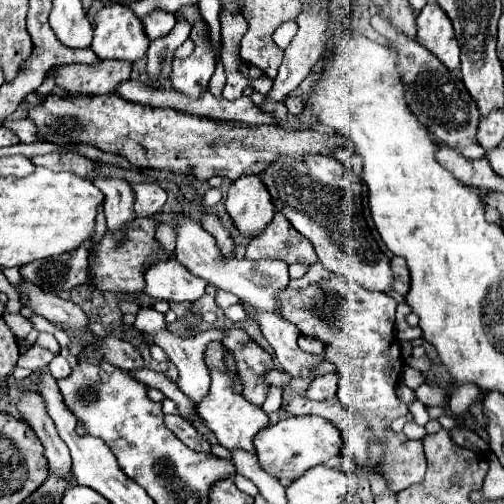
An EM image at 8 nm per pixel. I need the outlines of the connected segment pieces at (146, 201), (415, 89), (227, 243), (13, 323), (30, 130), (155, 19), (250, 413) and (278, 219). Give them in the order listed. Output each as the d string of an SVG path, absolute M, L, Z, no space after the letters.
M131 183L135 189L135 217L153 217L155 213L163 211L167 201L167 193L163 187L153 183Z
M373 15L371 25L375 31L379 31L383 37L391 41L391 45L399 53L399 69L403 71L403 81L405 81L405 99L409 109L417 115L417 119L431 129L431 133L441 139L447 147L455 149L467 159L479 159L485 157L485 149L477 143L475 133L477 125L481 119L479 107L467 93L463 81L449 71L431 51L427 51L421 43L415 39L407 39L407 35L397 33L395 25L391 25L385 17Z
M205 213L201 225L203 225L205 231L209 231L209 233L217 239L217 245L221 247L223 255L225 255L225 257L231 257L231 253L233 253L233 241L229 239L229 231L221 225L221 221L219 221L215 215Z
M17 313L17 315L3 315L3 317L5 317L5 323L13 329L13 333L17 337L27 337L29 331L33 329L33 325L21 313Z
M31 119L5 121L3 125L9 127L9 129L13 129L13 131L19 135L19 139L21 139L23 143L37 143L37 141L41 141L41 139L37 137L37 125L35 125Z
M153 11L143 19L143 27L149 39L157 39L167 35L175 27L175 15L173 13L163 13L163 11Z
M209 369L211 373L211 389L209 395L205 397L205 401L201 401L197 405L199 415L205 419L207 427L215 433L217 441L225 447L225 449L247 449L247 453L255 453L255 445L253 439L257 433L261 433L267 425L269 425L269 417L267 413L257 407L251 405L249 401L243 399L243 395L235 395L231 391L231 379L225 373L219 373L215 369Z
M275 211L275 217L265 227L265 231L247 245L245 257L257 261L263 257L273 257L285 261L287 265L313 265L319 261L315 257L315 249L311 249L311 243L301 233L297 233L297 229L293 229L293 225L279 211Z

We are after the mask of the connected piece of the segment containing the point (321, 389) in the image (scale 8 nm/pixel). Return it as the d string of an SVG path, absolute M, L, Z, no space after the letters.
M337 373L321 375L315 381L311 381L311 385L307 389L307 397L315 399L315 401L325 401L329 397L335 397L337 383L339 383L339 375Z

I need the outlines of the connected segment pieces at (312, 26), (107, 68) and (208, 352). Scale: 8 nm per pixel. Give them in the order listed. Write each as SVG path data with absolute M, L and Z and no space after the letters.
M313 5L307 13L301 13L297 17L297 23L299 23L299 31L297 35L293 37L293 41L289 43L289 47L285 49L285 57L283 57L283 63L279 67L279 73L273 81L273 89L269 91L267 99L275 101L275 103L285 103L285 97L297 89L297 85L309 75L311 67L319 61L319 57L323 55L323 49L325 49L325 29L327 29L327 11L323 5Z
M105 59L97 65L59 65L49 73L55 75L57 85L75 93L113 93L131 75L129 61Z
M211 341L209 345L207 345L207 349L205 349L205 359L207 359L207 363L211 365L211 367L215 367L215 369L225 369L223 367L223 357L225 357L225 349L223 349L223 343L221 341Z

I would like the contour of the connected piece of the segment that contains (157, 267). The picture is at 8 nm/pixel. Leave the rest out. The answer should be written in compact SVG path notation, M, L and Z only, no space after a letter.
M161 261L147 269L145 273L145 293L155 301L187 301L195 303L203 297L207 283L195 275L191 275L179 261Z

